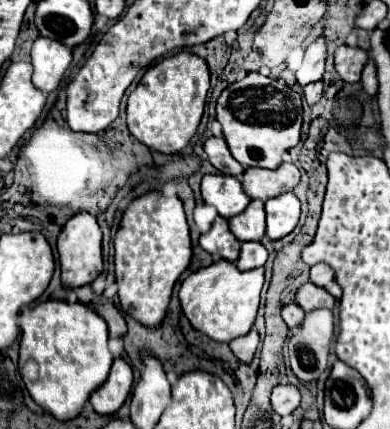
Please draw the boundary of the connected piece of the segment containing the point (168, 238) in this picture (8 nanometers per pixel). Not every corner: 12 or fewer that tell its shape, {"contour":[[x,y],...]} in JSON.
{"contour":[[182,202],[124,210],[114,238],[122,310],[158,328],[188,268]]}

